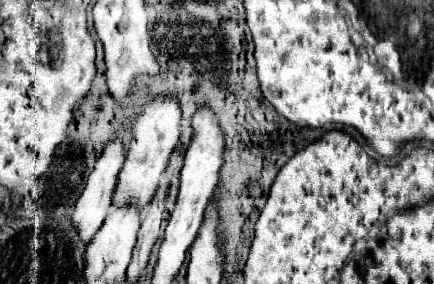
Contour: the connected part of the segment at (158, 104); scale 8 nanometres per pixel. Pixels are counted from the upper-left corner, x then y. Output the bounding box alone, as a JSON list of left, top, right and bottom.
[114,98,180,208]

